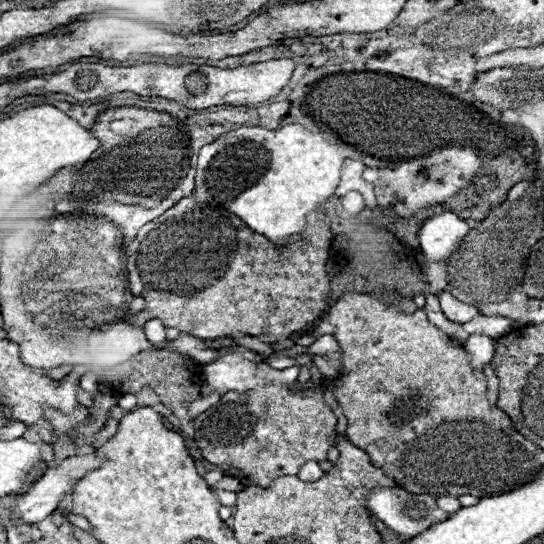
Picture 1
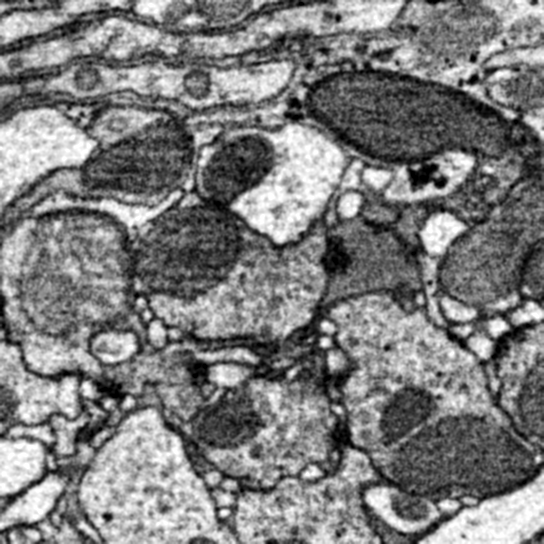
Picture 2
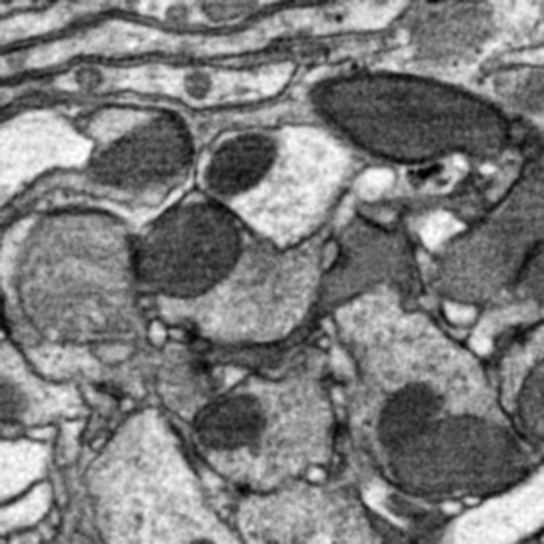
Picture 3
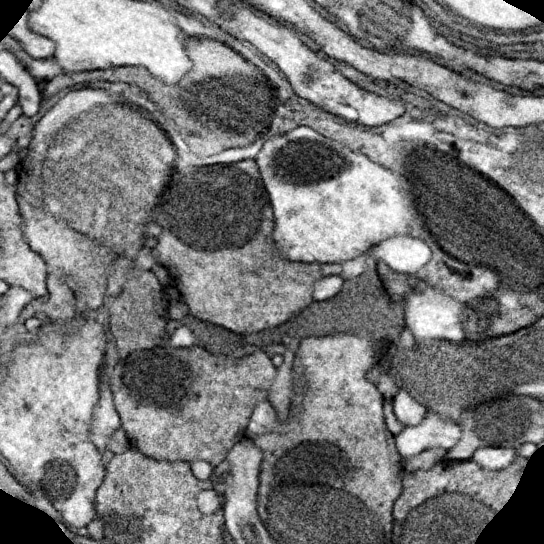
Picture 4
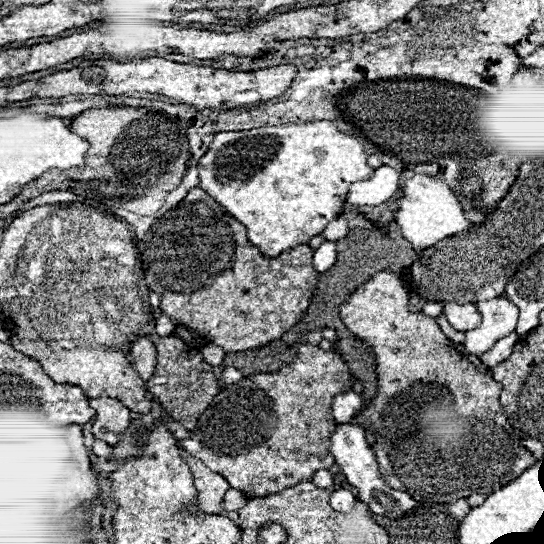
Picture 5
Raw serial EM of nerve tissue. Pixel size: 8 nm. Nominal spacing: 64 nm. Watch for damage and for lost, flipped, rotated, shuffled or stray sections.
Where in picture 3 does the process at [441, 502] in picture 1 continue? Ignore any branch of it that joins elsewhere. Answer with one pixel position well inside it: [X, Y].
[451, 508]

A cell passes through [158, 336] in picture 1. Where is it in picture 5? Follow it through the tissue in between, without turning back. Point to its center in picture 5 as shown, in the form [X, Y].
[164, 326]

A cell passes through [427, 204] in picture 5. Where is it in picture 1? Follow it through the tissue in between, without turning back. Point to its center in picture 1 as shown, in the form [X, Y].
[441, 236]

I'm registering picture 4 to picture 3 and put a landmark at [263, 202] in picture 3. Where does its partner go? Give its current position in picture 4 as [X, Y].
[302, 208]

